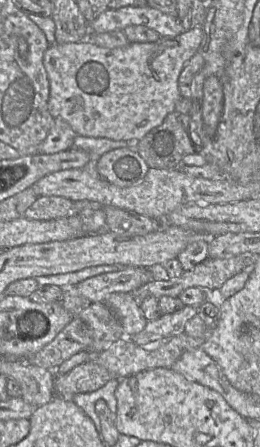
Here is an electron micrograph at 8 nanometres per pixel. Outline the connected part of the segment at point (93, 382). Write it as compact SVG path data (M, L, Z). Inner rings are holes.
M87 361L54 378L54 396L72 400L77 394L100 389L113 378L103 366Z

